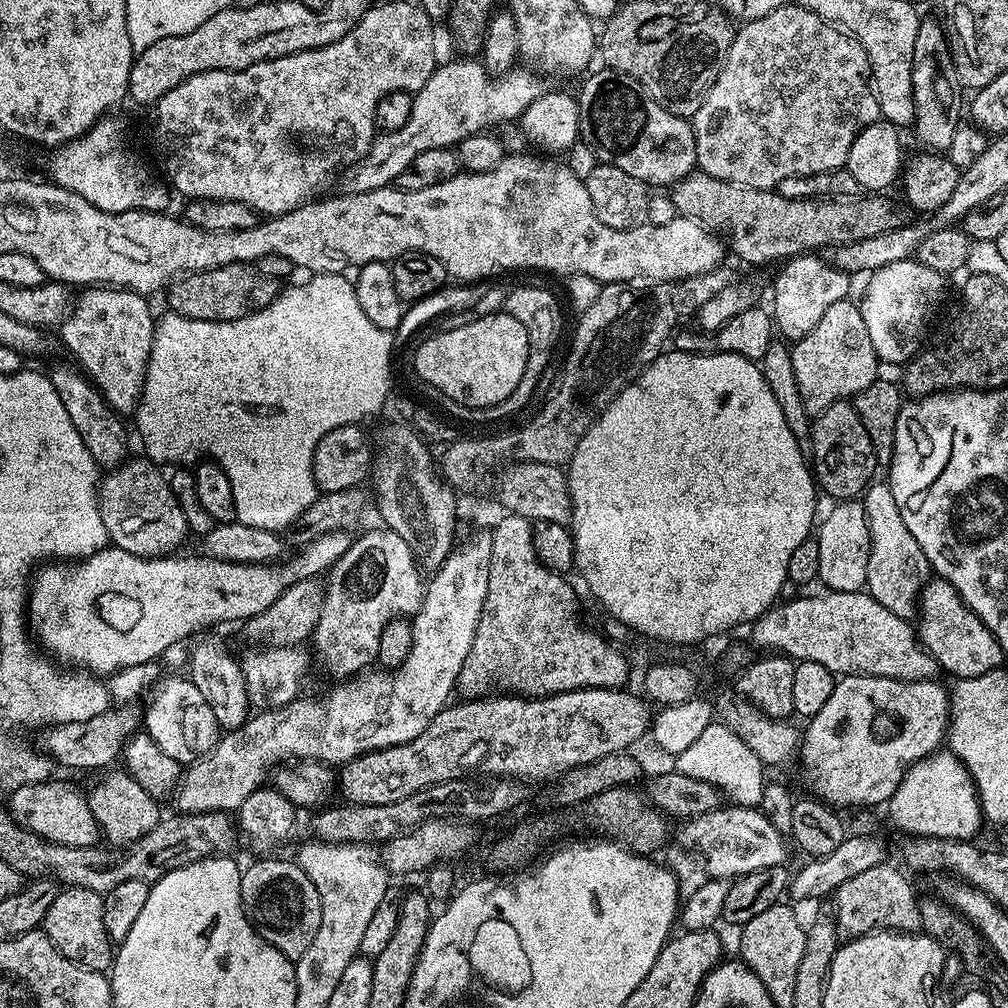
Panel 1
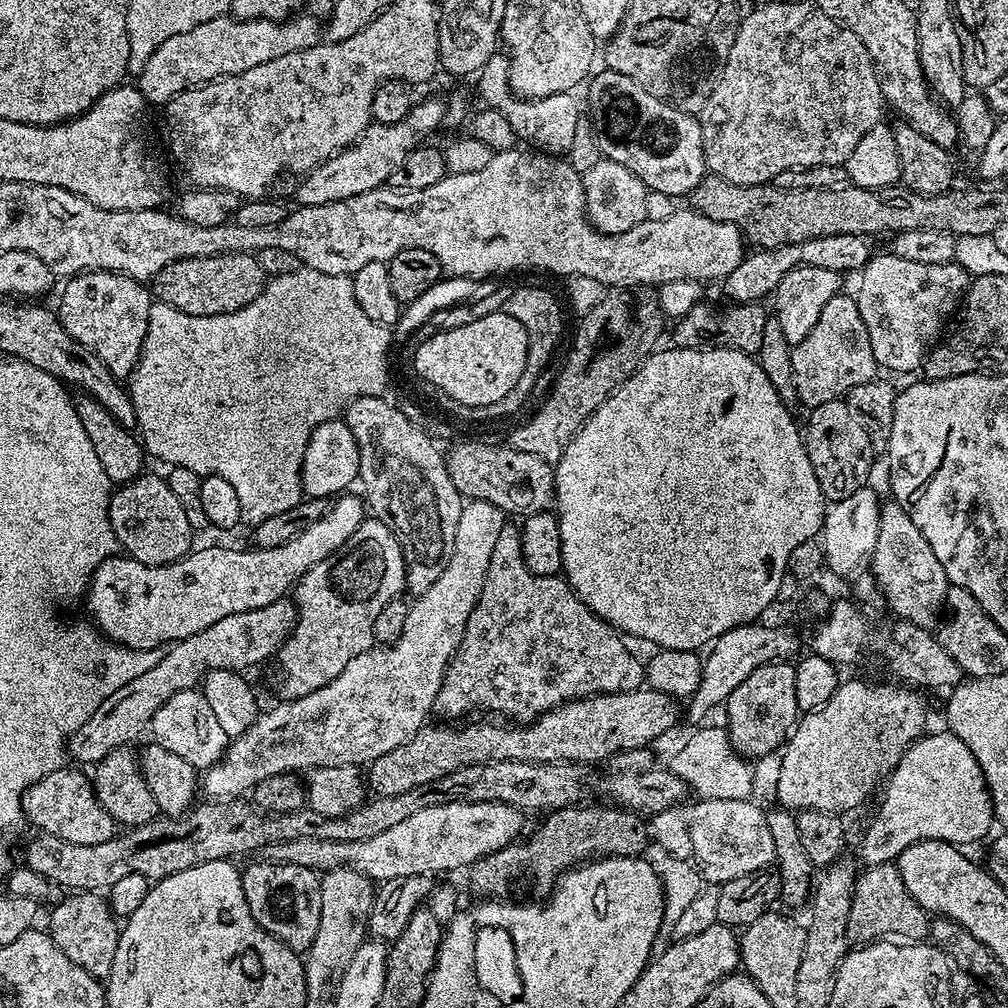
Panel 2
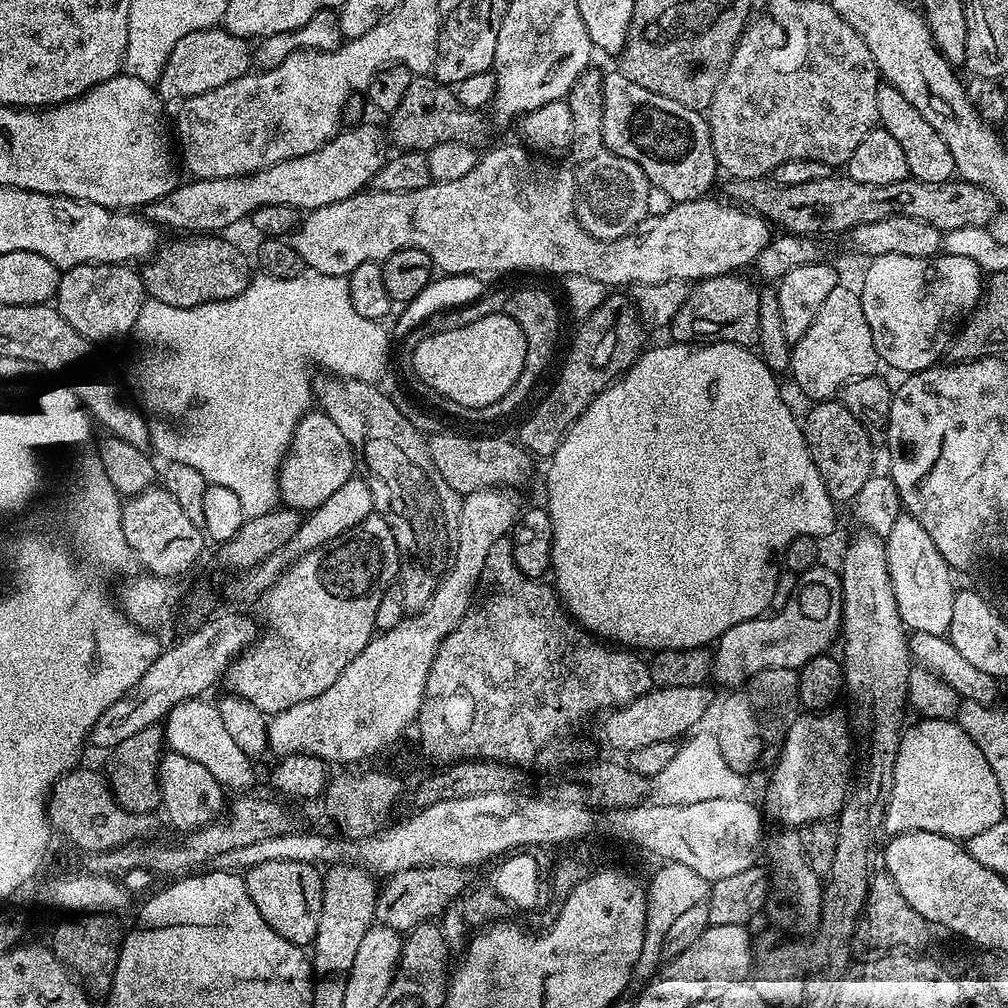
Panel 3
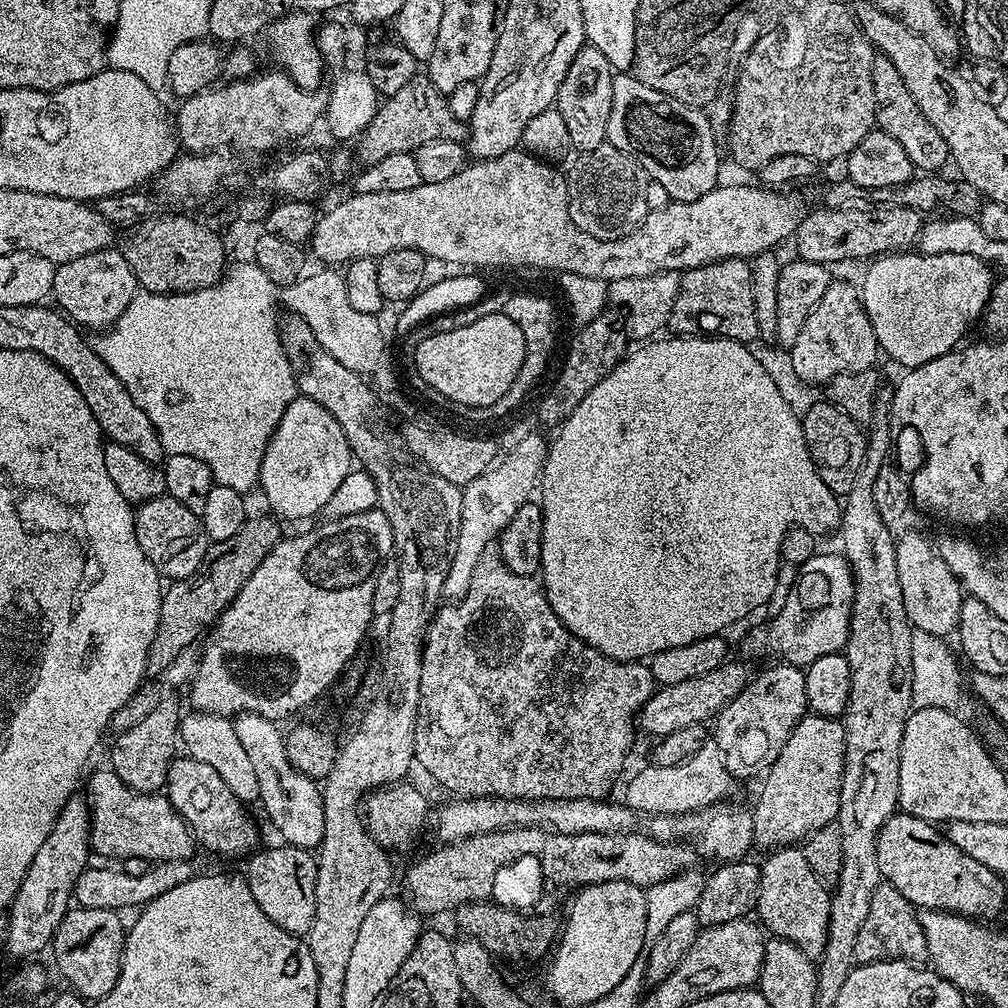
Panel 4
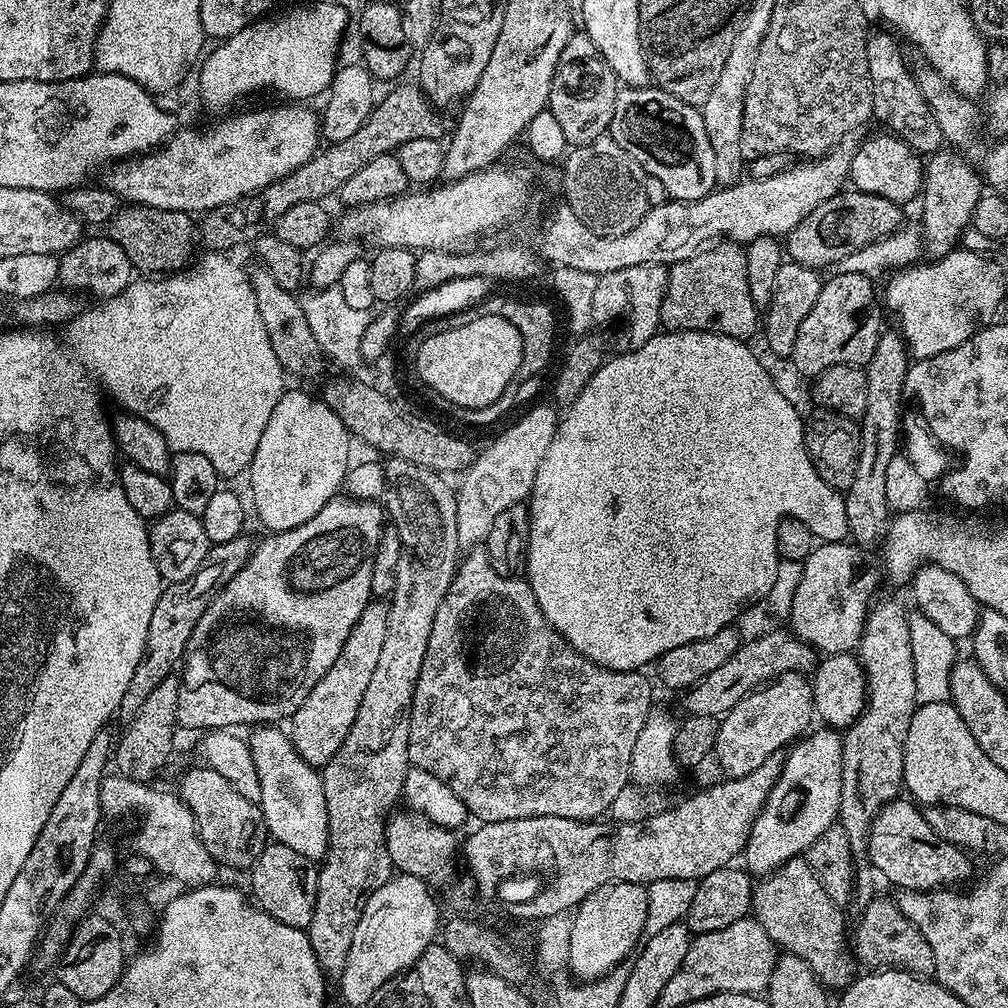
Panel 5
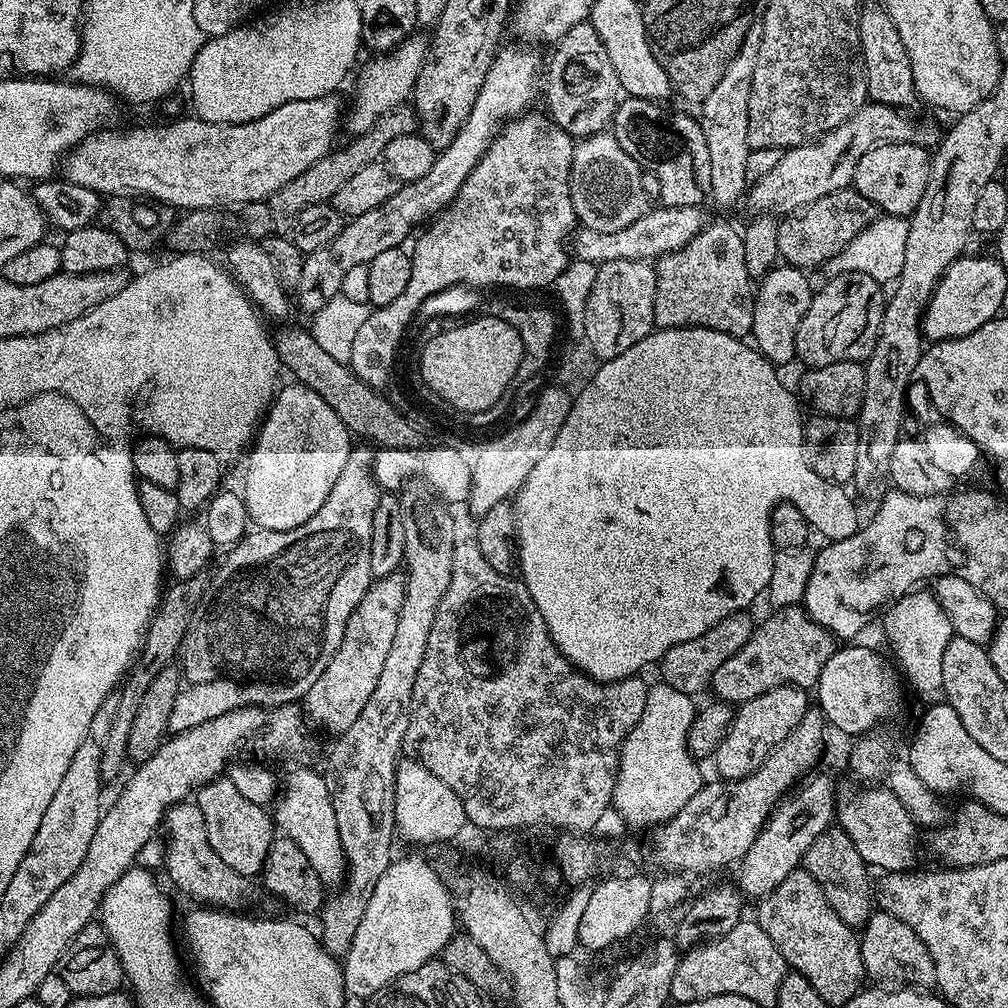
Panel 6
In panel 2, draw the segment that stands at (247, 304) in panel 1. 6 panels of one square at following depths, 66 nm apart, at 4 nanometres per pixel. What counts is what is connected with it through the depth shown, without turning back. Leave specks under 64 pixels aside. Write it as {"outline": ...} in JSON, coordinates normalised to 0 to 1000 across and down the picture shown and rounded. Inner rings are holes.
{"outline":[[[221,250],[219,254],[201,254],[185,256],[169,260],[161,269],[151,275],[149,289],[160,302],[168,302],[189,313],[211,313],[235,310],[242,306],[262,287],[264,275],[260,264],[256,264],[253,253],[248,250]]]}

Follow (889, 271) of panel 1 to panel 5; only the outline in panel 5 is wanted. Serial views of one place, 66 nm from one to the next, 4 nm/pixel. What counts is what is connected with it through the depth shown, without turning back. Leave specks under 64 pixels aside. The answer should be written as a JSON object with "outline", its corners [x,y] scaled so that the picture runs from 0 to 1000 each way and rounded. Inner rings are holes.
{"outline":[[[945,248],[921,260],[925,262],[913,260],[880,275],[877,290],[875,286],[876,305],[893,316],[892,328],[909,357],[927,355],[927,351],[954,343],[958,335],[989,316],[988,309],[996,298],[996,270],[979,257],[970,250]]]}

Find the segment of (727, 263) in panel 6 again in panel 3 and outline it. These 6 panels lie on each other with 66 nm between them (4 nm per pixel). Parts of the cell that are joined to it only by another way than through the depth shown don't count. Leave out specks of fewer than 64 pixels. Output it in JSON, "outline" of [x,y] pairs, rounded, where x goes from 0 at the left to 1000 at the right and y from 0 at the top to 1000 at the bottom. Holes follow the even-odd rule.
{"outline":[[[731,264],[682,275],[678,296],[661,318],[662,332],[673,337],[723,337],[749,342],[752,335],[750,282],[738,269]]]}

